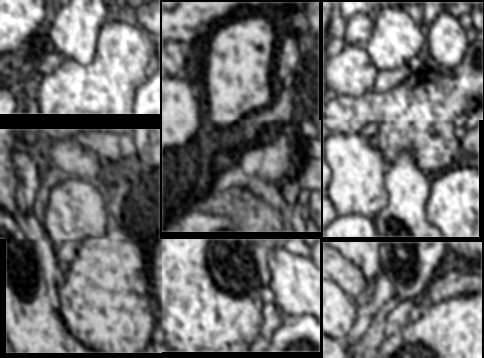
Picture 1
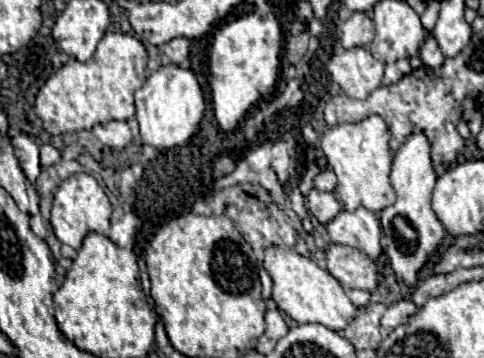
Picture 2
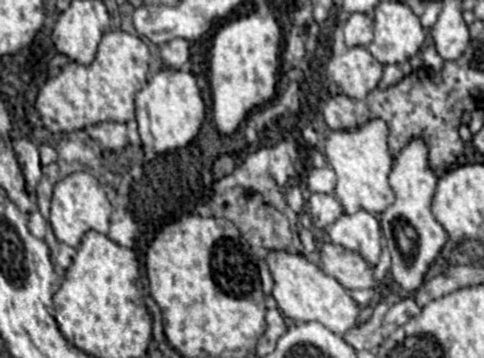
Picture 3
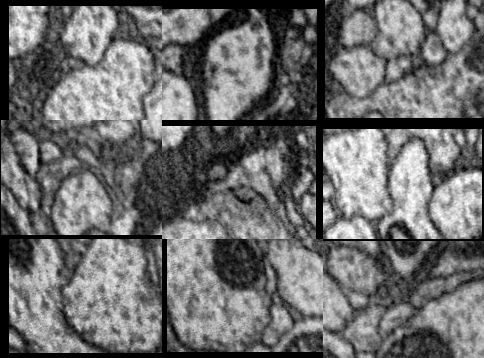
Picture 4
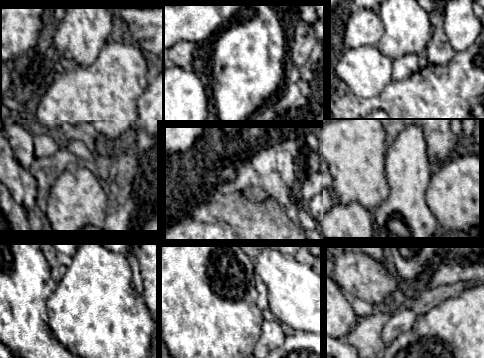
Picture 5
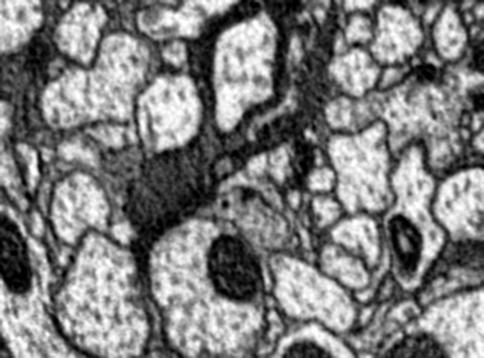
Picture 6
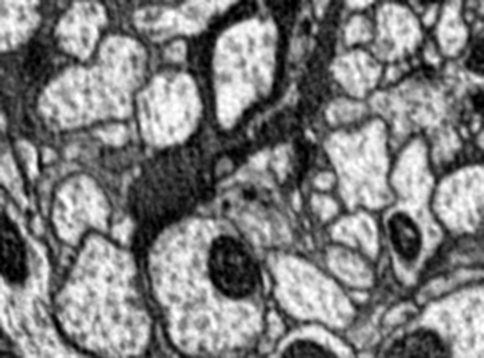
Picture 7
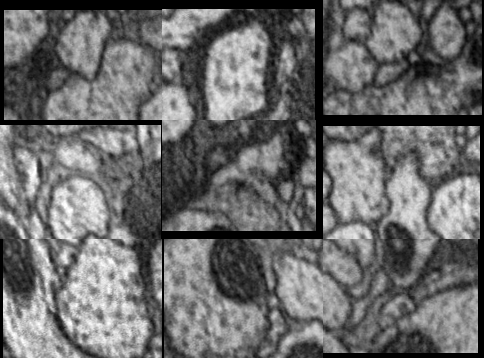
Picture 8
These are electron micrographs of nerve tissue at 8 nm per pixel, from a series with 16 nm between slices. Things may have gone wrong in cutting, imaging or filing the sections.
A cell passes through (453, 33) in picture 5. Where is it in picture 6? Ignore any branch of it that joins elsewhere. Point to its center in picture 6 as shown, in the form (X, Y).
(450, 35)

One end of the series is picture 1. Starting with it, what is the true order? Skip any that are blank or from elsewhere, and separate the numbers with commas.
1, 8, 6, 3, 7, 2, 4, 5

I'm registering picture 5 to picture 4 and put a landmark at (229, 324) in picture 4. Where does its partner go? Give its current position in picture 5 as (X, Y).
(220, 339)

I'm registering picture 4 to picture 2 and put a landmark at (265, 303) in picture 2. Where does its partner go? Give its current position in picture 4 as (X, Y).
(270, 296)

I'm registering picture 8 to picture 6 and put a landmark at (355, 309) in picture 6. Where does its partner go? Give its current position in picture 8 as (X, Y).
(348, 304)

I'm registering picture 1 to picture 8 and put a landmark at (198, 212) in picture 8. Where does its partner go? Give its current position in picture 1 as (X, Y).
(203, 214)

